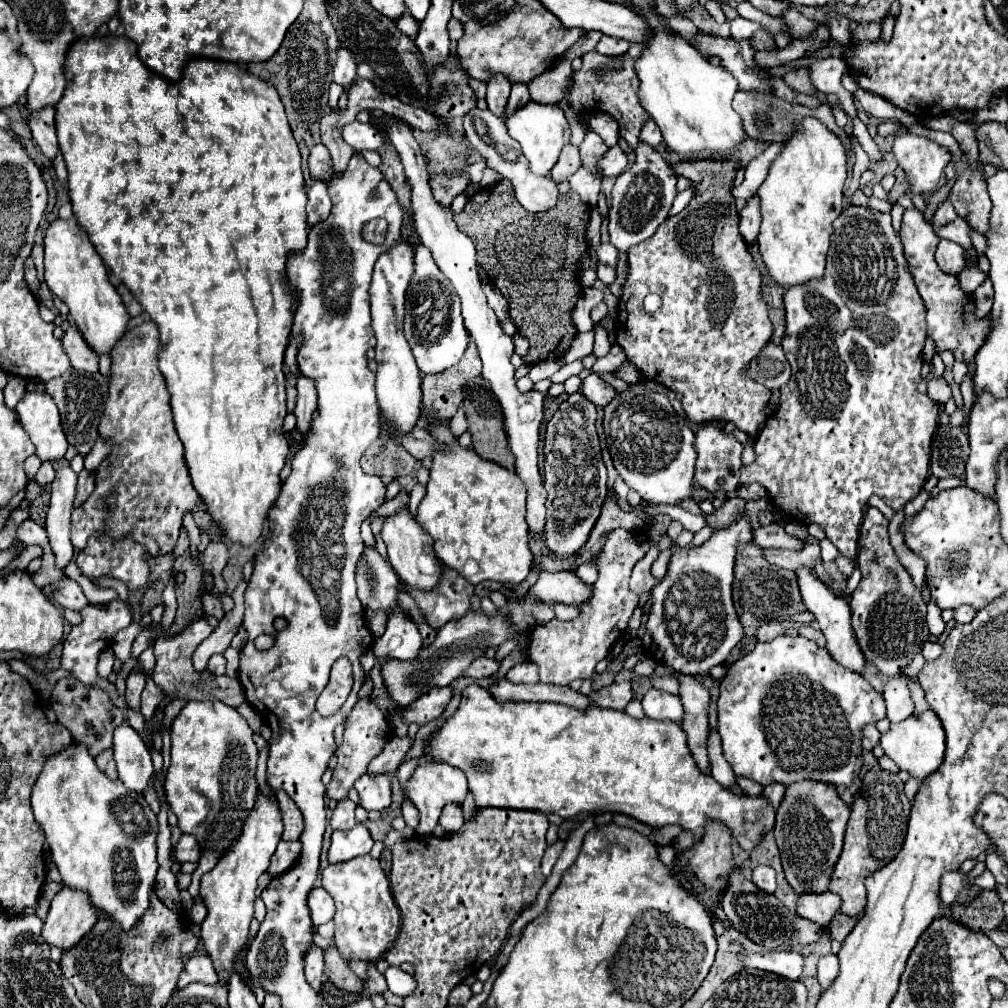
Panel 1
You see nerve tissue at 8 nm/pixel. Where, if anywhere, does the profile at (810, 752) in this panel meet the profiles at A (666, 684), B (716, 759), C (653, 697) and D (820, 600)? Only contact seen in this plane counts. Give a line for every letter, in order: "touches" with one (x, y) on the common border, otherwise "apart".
A: apart
B: touches (724, 756)
C: apart
D: touches (839, 663)

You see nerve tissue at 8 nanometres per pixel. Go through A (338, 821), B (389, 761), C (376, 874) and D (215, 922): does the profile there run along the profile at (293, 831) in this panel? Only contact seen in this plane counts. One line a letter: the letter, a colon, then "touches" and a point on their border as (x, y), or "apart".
A: apart
B: apart
C: apart
D: touches (281, 816)

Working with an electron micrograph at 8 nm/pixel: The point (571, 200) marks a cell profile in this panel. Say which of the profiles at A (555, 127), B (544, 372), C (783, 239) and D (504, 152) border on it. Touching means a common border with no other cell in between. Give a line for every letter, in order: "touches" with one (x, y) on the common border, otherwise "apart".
A: apart
B: touches (546, 360)
C: apart
D: touches (522, 205)

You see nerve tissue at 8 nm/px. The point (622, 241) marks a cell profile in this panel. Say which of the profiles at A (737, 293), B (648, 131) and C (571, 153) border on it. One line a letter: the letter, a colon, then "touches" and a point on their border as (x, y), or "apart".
A: touches (647, 237)
B: touches (645, 143)
C: apart

